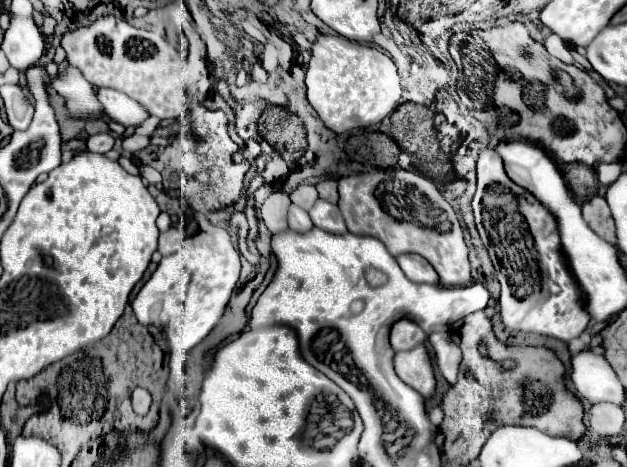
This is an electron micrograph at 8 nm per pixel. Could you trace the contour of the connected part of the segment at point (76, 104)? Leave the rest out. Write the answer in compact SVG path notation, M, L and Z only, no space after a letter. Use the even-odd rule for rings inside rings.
M66 67L62 75L52 81L52 87L66 97L66 107L74 117L100 117L102 105L96 99L94 87L84 81L76 67Z

